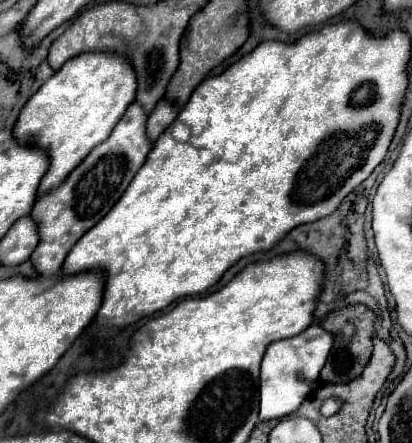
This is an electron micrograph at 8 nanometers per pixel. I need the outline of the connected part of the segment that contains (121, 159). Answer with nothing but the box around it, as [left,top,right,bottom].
[30,102,152,278]

